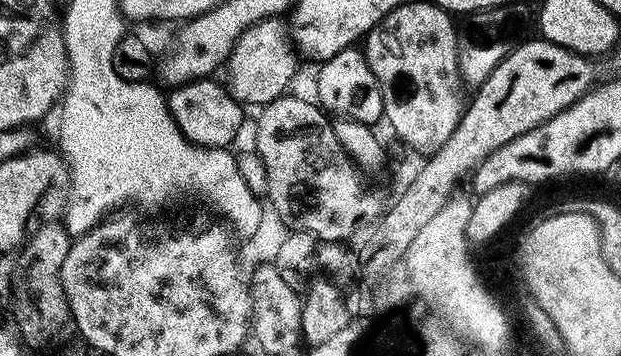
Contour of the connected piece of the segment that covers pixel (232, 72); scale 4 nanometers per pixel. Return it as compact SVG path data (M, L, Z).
M280 18L263 20L260 24L250 26L250 30L243 32L238 42L234 42L232 53L226 61L226 89L241 106L263 106L291 89L288 87L296 76L296 56L292 53L292 44L288 41L284 22Z

